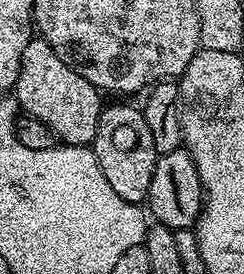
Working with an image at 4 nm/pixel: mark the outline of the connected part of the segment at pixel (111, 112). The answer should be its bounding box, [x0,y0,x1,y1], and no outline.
[93,105,157,202]

